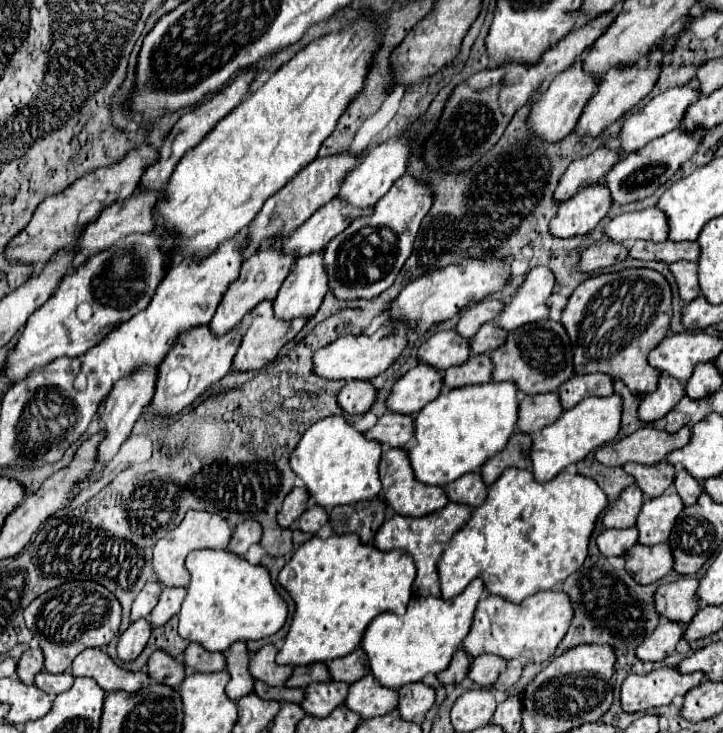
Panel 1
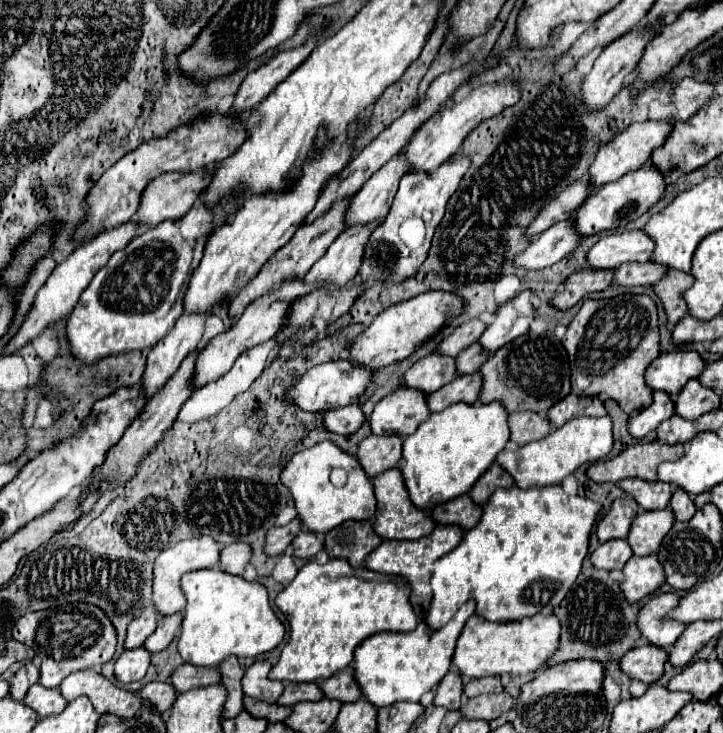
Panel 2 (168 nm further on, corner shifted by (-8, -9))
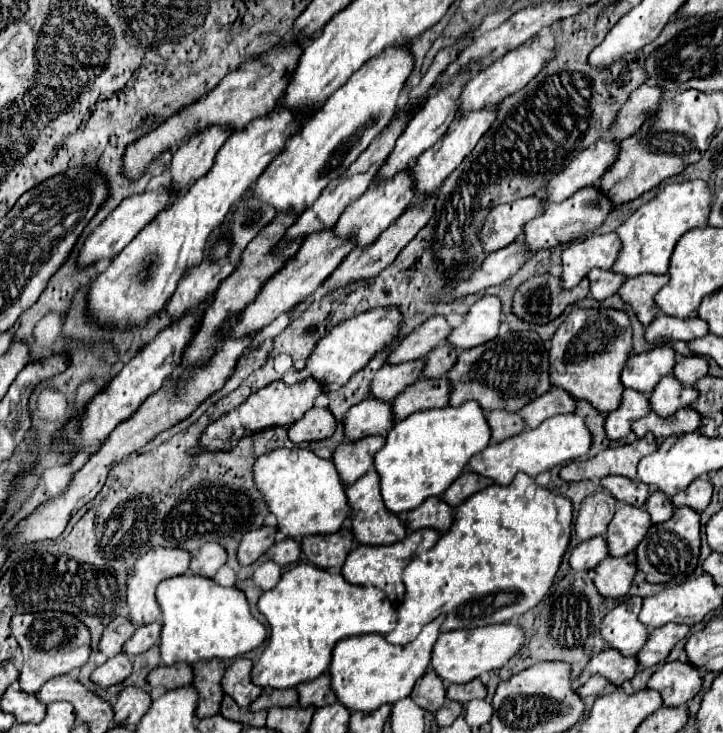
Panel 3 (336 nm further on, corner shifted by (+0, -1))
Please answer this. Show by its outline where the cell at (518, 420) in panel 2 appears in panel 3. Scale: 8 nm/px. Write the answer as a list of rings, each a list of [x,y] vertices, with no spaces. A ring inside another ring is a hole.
[[[493,410],[489,416],[487,416],[487,424],[491,428],[491,438],[495,442],[501,442],[501,440],[507,440],[519,432],[525,430],[525,422],[519,414],[513,414],[513,412],[505,412],[505,410]]]

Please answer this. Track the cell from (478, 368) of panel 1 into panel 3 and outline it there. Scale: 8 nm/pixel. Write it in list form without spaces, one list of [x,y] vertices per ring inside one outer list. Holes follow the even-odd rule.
[[[419,378],[409,384],[393,402],[393,422],[403,420],[419,410],[443,408],[449,404],[449,382],[445,378]]]

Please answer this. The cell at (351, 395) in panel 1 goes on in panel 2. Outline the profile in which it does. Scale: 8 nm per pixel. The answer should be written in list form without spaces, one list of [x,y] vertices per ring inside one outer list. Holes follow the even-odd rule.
[[[359,404],[333,408],[331,412],[325,414],[325,426],[337,434],[353,434],[363,426],[363,422],[365,422],[365,414],[359,408]]]

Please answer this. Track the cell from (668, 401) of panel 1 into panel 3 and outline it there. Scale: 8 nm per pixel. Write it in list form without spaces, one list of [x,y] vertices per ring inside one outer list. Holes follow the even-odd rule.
[[[625,390],[621,404],[615,412],[607,414],[605,434],[609,440],[621,440],[631,432],[631,424],[651,412],[649,398],[635,390]]]

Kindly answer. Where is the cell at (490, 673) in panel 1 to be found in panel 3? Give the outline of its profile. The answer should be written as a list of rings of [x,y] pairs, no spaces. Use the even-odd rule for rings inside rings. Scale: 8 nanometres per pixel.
[[[479,678],[471,680],[467,684],[451,684],[447,688],[447,698],[455,700],[459,704],[467,704],[467,702],[471,702],[475,698],[485,698],[485,694],[487,694],[487,690],[485,690],[485,686],[481,684]]]

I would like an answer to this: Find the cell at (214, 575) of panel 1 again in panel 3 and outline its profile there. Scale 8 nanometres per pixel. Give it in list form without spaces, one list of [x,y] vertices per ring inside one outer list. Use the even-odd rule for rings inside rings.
[[[175,576],[157,586],[157,604],[161,608],[161,664],[193,664],[197,660],[231,660],[265,640],[265,626],[251,612],[247,598],[237,588],[223,588],[203,576]]]

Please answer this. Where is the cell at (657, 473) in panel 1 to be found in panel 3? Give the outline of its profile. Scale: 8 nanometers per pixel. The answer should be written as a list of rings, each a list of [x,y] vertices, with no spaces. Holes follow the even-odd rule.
[[[607,476],[599,484],[607,488],[617,502],[625,502],[637,508],[643,508],[649,496],[649,486],[643,484],[641,480],[629,480],[623,476]]]

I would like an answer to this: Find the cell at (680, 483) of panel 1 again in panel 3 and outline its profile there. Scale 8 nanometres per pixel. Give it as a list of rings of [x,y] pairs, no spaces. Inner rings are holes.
[[[655,490],[655,492],[647,498],[645,508],[647,508],[653,524],[659,524],[659,522],[663,522],[663,520],[669,520],[669,516],[673,514],[671,500],[669,500],[663,492],[659,492],[659,490]]]

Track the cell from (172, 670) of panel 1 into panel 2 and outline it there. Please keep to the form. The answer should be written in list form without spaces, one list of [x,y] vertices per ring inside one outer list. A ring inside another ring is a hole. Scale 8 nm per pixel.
[[[149,682],[143,690],[141,690],[143,700],[159,714],[163,714],[165,710],[171,708],[171,704],[175,702],[175,688],[169,682]]]

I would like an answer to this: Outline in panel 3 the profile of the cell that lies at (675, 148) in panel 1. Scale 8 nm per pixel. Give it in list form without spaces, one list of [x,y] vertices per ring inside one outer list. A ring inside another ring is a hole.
[[[589,186],[589,188],[583,188],[583,190],[575,192],[575,196],[567,198],[561,204],[549,204],[547,212],[539,214],[535,220],[525,224],[523,236],[519,240],[525,244],[525,248],[529,252],[553,248],[553,246],[559,246],[559,244],[569,244],[569,242],[593,232],[597,226],[601,226],[611,210],[613,210],[613,206],[607,200],[607,196],[603,196],[599,188]]]

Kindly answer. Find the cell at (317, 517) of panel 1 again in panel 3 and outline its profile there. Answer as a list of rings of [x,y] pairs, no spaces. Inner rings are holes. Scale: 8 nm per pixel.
[[[283,538],[267,550],[267,558],[273,560],[275,564],[279,564],[281,568],[289,566],[289,564],[295,564],[299,560],[299,556],[301,556],[299,542],[291,540],[291,538]]]

